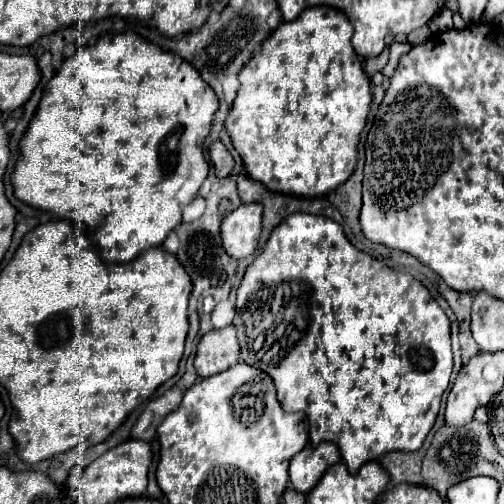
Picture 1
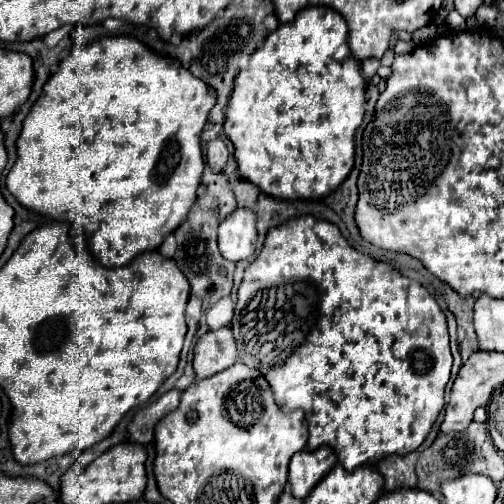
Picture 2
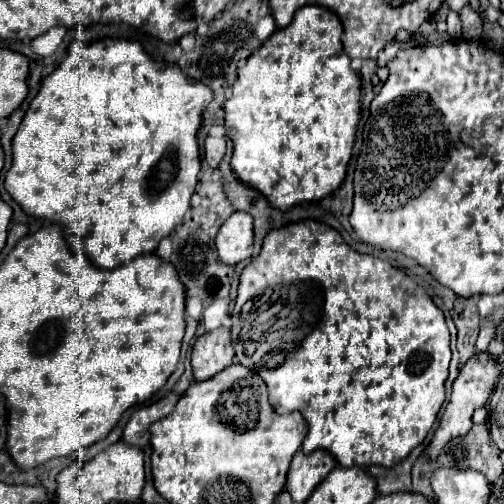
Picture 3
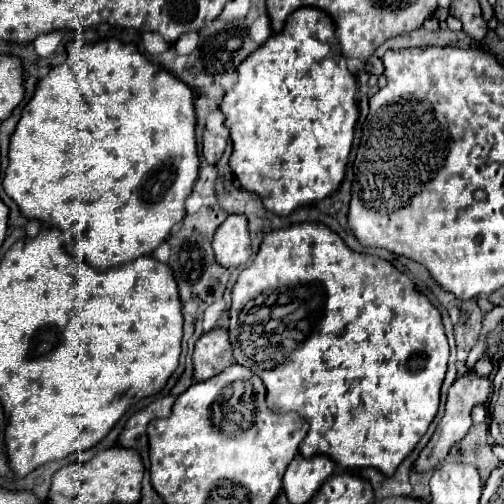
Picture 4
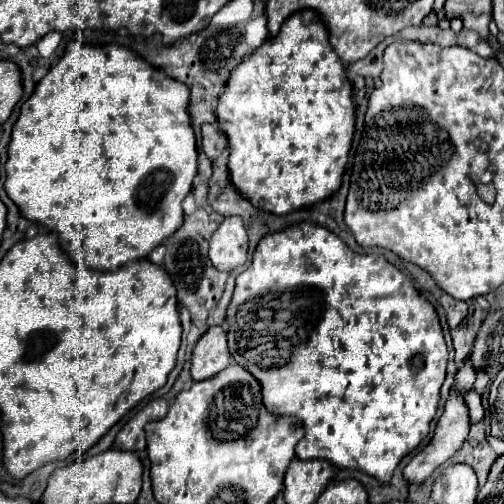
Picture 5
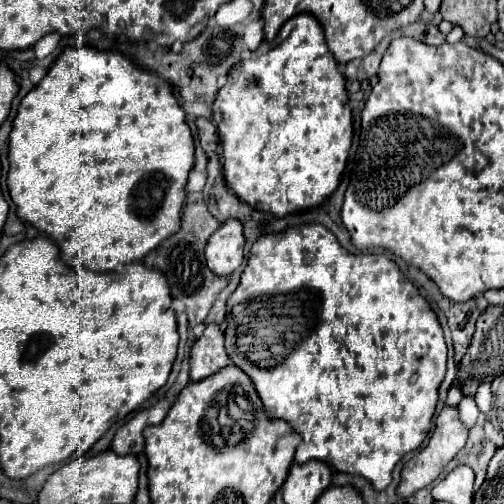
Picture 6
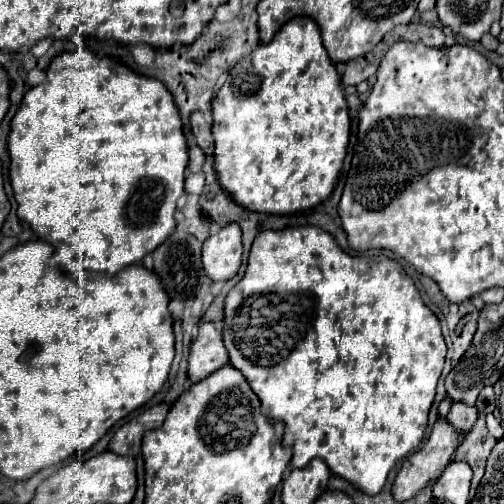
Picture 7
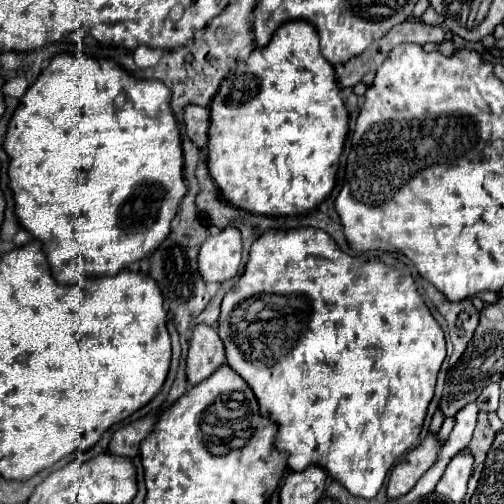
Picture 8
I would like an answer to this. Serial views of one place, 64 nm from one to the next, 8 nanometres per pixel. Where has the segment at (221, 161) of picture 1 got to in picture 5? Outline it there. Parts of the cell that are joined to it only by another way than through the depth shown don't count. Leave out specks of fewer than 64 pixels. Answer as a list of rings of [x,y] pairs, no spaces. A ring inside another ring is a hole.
[[[202,124],[202,150],[210,160],[220,156],[226,144],[226,136],[214,124]]]

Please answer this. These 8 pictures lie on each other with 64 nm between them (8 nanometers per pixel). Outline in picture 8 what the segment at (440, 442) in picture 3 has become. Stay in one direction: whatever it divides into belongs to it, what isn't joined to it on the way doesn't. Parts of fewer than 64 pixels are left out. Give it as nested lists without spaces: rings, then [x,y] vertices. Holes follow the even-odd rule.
[[[436,434],[426,436],[418,446],[414,446],[414,450],[410,450],[392,470],[386,488],[388,498],[392,500],[408,492],[408,488],[412,488],[412,484],[416,484],[416,480],[432,466],[432,460],[436,460],[436,452],[440,452],[440,448],[442,444]]]

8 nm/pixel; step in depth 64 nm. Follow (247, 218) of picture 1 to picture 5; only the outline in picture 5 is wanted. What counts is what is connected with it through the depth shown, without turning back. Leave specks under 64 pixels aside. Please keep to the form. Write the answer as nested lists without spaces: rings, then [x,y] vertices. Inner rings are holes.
[[[240,216],[224,218],[210,238],[208,258],[216,270],[230,272],[246,262],[248,234]]]

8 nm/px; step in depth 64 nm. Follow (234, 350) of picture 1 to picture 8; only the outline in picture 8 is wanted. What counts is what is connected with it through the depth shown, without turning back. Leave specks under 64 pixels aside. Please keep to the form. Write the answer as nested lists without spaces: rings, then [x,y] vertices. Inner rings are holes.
[[[198,324],[192,332],[188,356],[186,356],[186,376],[188,382],[200,384],[212,372],[216,372],[222,364],[226,364],[224,344],[216,332],[216,328]]]

